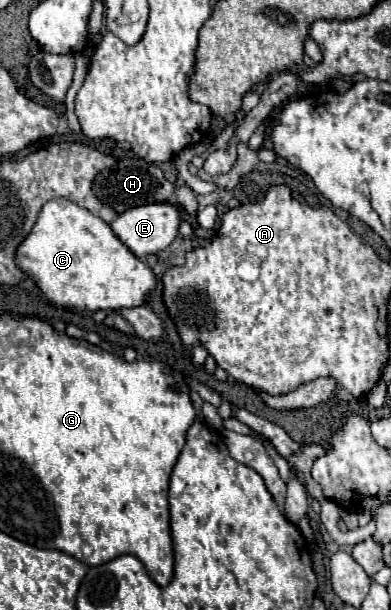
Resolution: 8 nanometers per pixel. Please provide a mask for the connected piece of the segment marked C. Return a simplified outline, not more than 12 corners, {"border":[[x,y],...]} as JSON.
{"border":[[42,207],[16,263],[52,303],[148,303],[156,275],[106,221]]}

